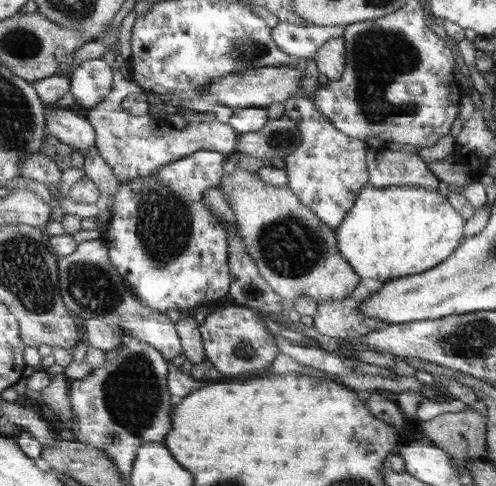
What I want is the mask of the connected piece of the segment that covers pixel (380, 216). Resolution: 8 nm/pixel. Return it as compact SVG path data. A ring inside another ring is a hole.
M369 183L359 193L354 207L341 226L336 228L336 237L341 254L362 279L385 283L393 278L421 274L444 263L465 239L466 224L467 220L453 206L452 201L438 190L413 186L377 188Z

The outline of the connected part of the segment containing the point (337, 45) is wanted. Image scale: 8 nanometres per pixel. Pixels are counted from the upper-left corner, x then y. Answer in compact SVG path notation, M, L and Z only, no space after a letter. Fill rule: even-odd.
M342 36L327 39L313 58L318 66L318 72L324 74L331 82L341 80L347 62L345 54L347 52L345 52L345 40Z

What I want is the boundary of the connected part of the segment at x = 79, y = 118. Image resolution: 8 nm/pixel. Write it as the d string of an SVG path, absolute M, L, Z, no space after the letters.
M61 107L51 109L47 113L47 127L52 136L69 146L73 146L86 156L92 146L96 146L96 130L85 114L81 114L75 107Z

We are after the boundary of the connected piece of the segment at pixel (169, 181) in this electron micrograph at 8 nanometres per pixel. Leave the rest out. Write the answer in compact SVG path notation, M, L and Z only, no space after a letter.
M199 150L162 166L147 178L130 180L119 187L111 222L101 237L109 245L113 264L124 276L133 296L147 308L161 314L167 310L192 313L201 306L213 306L216 300L230 294L233 277L228 251L229 234L220 216L204 203L204 196L210 188L221 186L227 159L222 152Z

